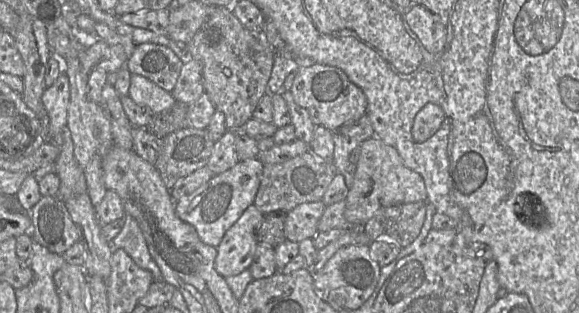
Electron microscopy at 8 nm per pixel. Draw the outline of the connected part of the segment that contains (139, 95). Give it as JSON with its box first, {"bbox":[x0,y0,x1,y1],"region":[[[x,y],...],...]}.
{"bbox":[129,74,176,114],"region":[[[131,74],[129,96],[151,114],[170,110],[176,103],[171,92],[167,92],[149,79]]]}

